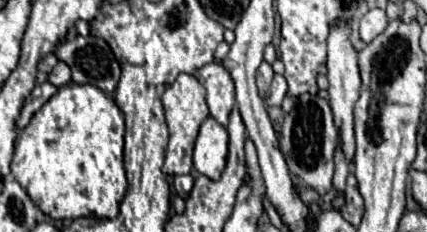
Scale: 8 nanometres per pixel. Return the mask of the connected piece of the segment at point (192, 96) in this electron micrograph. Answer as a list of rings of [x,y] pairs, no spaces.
[[[181,73],[175,79],[175,83],[167,87],[161,101],[163,101],[163,109],[165,109],[167,127],[169,127],[169,145],[167,145],[163,173],[167,173],[167,175],[191,173],[193,145],[195,145],[195,139],[197,139],[197,133],[199,133],[199,125],[209,115],[209,107],[207,107],[207,101],[205,101],[205,89],[193,75]]]

